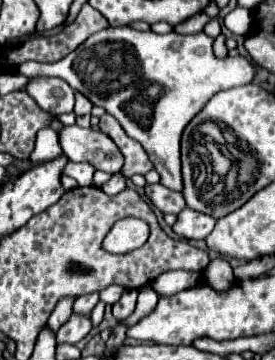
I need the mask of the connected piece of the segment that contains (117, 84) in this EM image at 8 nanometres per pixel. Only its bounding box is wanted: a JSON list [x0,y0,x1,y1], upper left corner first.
[18,27,254,191]

